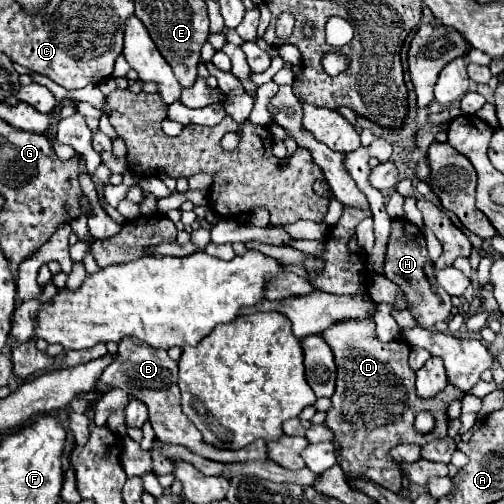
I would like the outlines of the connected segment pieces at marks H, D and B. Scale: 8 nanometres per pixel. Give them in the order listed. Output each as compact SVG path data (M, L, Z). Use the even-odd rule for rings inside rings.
M396 217L392 221L392 233L388 239L388 249L386 249L384 275L404 291L408 309L420 327L432 329L438 321L448 319L450 309L452 309L450 295L436 281L436 275L432 269L432 259L428 257L424 233L406 217Z
M338 321L338 325L326 329L322 337L330 345L338 367L336 391L330 397L332 407L326 411L324 419L324 425L334 433L332 445L336 449L340 447L342 459L336 461L346 479L360 473L360 477L368 477L368 481L376 481L376 485L398 493L402 487L401 468L394 460L388 460L388 451L400 443L426 445L432 439L446 437L446 407L452 399L460 399L464 393L448 385L446 391L432 399L416 397L416 375L408 365L410 345L402 339L380 343L374 331L374 321ZM422 411L430 411L436 417L436 427L426 435L414 429L414 419Z
M124 339L118 345L118 357L104 369L100 375L100 393L108 393L110 389L122 389L130 397L142 401L148 407L148 421L156 433L156 439L168 443L168 445L182 445L190 449L192 453L220 463L234 463L234 461L268 461L266 457L266 443L254 441L252 445L240 449L240 451L226 451L216 449L214 445L208 445L202 441L200 431L192 425L192 421L182 413L180 407L180 389L178 389L178 363L168 357L162 349L152 349L150 345L144 345L138 339Z

